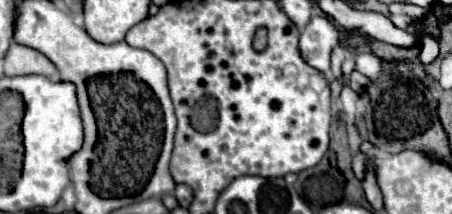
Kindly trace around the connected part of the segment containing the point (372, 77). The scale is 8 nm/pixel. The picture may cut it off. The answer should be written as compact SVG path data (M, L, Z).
M371 51L359 53L355 61L357 61L357 71L361 75L365 75L369 81L377 81L377 79L381 79L385 75L383 73L383 61L377 55L373 55Z

